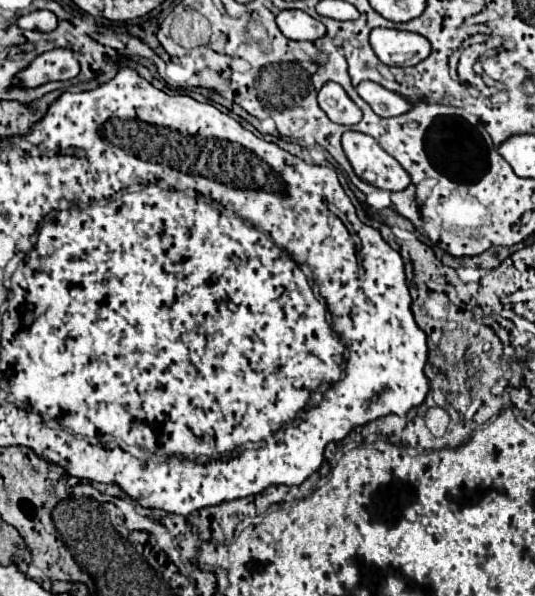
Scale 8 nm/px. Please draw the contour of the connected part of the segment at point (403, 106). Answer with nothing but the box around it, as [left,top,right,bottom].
[356,82,414,118]

